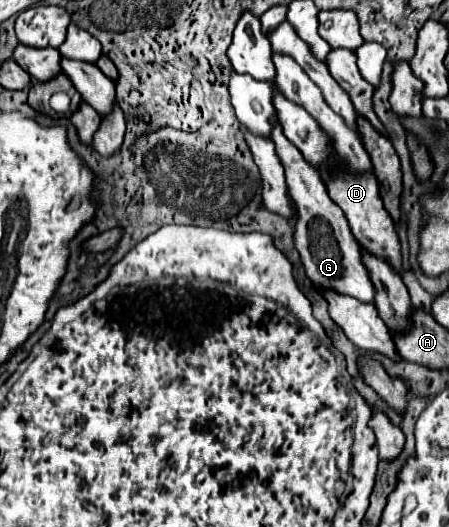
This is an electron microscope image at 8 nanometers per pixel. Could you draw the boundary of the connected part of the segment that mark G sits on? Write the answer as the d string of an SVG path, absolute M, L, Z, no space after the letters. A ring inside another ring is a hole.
M272 117L270 139L274 141L276 155L286 169L288 195L298 207L294 241L308 279L318 289L336 289L336 293L356 297L358 301L372 301L372 283L368 281L368 273L364 273L364 265L360 265L360 245L352 237L342 209L328 197L322 177L312 165L308 165L308 161L304 161L304 155L284 137L276 117Z

